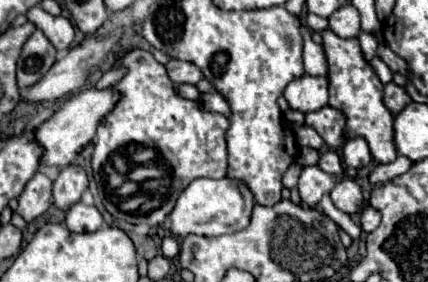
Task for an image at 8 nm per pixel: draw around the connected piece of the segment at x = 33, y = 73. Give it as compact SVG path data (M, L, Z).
M36 30L34 36L30 36L28 42L24 44L22 54L18 58L18 86L20 86L20 90L38 82L50 70L54 60L56 60L54 46L40 30Z

